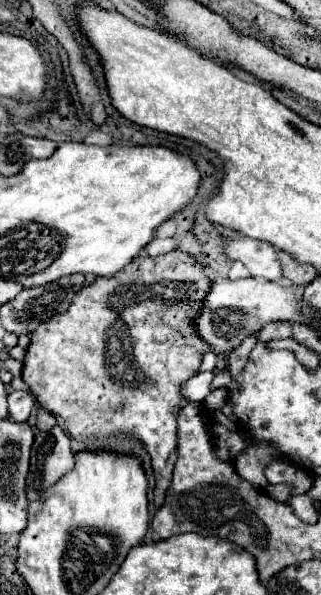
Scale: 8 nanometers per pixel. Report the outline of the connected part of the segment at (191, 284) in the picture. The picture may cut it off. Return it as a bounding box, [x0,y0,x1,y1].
[22,250,212,506]

